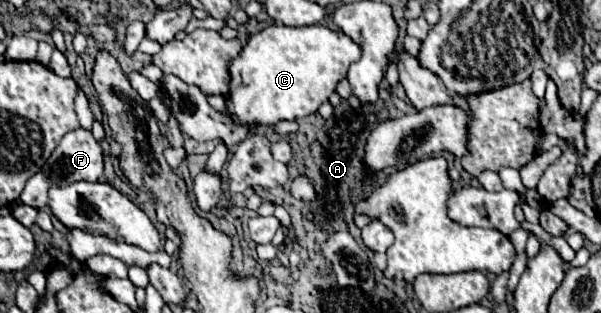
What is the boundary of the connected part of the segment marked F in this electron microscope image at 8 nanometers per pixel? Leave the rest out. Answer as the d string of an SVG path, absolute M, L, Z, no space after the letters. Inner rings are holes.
M76 129L70 131L62 137L60 145L54 149L54 153L48 159L48 165L38 171L34 177L30 177L30 181L24 187L24 193L20 195L20 203L30 205L34 209L42 209L48 205L48 189L52 185L64 187L76 181L98 181L104 173L104 159L102 159L102 147L96 143L96 139L92 137L90 131L84 129Z

